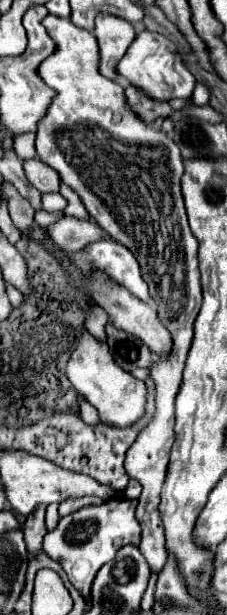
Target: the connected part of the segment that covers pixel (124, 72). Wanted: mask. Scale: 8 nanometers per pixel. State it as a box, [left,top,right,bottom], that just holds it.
[118,32,196,102]

